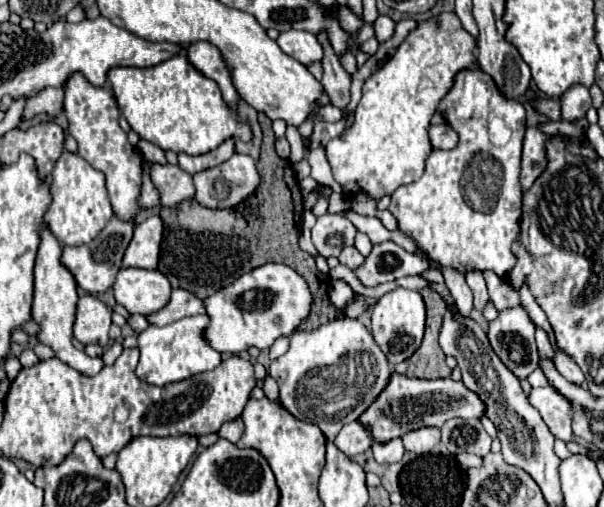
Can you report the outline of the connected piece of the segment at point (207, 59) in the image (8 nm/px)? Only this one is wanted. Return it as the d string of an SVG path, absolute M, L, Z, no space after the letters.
M192 43L188 47L188 61L208 79L216 81L226 103L230 105L230 109L236 111L238 107L238 93L232 85L230 79L230 71L220 55L220 51L216 47L212 47L210 43Z

